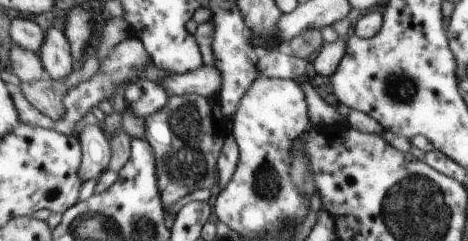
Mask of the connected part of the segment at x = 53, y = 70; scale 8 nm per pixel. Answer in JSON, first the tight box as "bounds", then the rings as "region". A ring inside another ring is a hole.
{"bounds":[39,27,72,79],"region":[[[54,27],[46,31],[46,39],[39,56],[49,77],[64,79],[72,71],[72,57],[70,57],[68,42],[63,32]]]}

